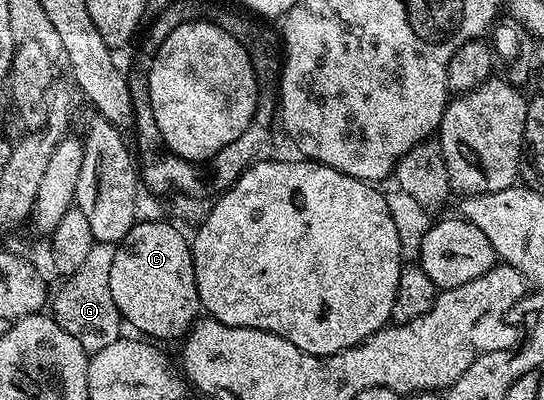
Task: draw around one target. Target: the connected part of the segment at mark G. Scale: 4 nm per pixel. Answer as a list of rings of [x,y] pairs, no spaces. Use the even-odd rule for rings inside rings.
[[[95,244],[86,262],[82,262],[82,267],[63,281],[60,293],[57,296],[55,293],[50,304],[50,312],[56,323],[62,326],[62,330],[74,334],[74,338],[78,338],[78,342],[89,354],[110,346],[110,342],[122,336],[122,317],[110,294],[110,266],[114,266],[115,253],[116,248],[111,244]]]

